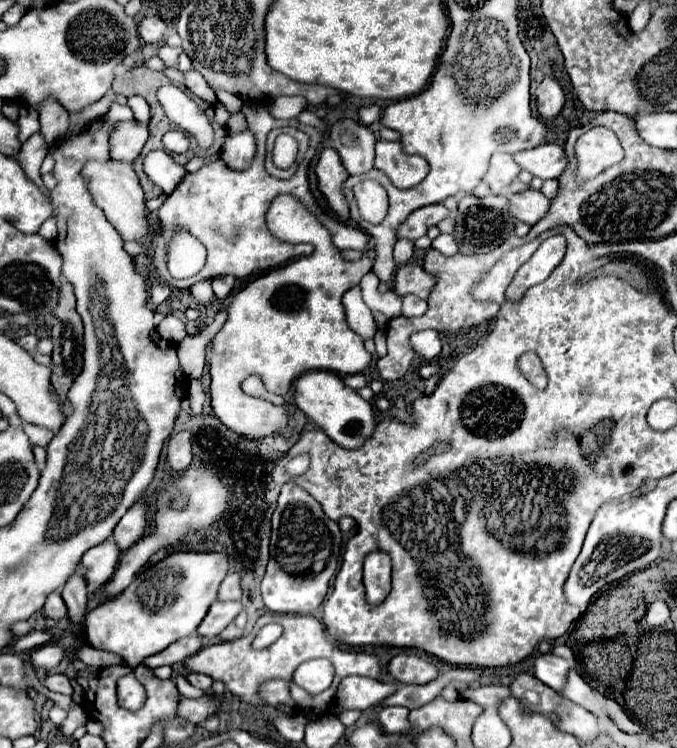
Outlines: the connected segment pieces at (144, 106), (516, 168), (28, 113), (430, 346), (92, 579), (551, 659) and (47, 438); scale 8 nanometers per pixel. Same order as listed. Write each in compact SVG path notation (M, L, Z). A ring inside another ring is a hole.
M138 95L130 97L130 99L128 99L128 107L132 107L134 117L136 117L138 123L146 123L146 125L148 125L148 121L150 121L150 117L148 117L150 107L148 107L148 103L146 103L142 97L138 97Z
M496 153L490 161L490 169L484 177L484 181L490 185L492 193L502 193L520 173L520 165L512 159L512 155L504 155L504 153Z
M22 105L20 107L18 125L20 125L20 141L26 141L32 133L36 133L40 129L40 125L38 125L38 111L34 107Z
M420 331L412 335L412 347L416 349L418 355L422 355L424 359L434 359L438 357L442 351L442 341L438 331Z
M108 537L104 543L88 549L82 555L80 563L82 563L84 577L88 579L88 591L90 593L98 591L110 579L110 575L116 569L118 557L120 557L120 549L118 549L114 537Z
M546 653L536 657L534 661L534 677L538 677L544 685L556 689L558 693L564 691L564 683L570 673L570 663L554 653Z
M24 425L24 431L28 431L28 437L30 437L30 443L32 445L40 445L40 447L46 447L50 441L52 441L52 437L54 437L54 433L48 433L48 431L44 431L42 427L36 427L36 425Z

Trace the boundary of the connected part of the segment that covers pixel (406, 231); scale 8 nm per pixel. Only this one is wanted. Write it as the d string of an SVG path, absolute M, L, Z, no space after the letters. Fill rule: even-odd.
M440 203L436 205L426 205L416 209L412 215L406 217L406 221L398 227L396 231L396 239L408 239L408 241L416 241L418 237L426 235L430 227L438 225L442 219L446 219L450 215L450 211Z

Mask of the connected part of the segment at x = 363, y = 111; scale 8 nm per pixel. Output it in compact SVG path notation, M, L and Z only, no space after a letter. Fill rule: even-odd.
M378 105L358 107L358 117L360 117L360 123L364 123L364 125L372 125L374 121L380 119L380 107L378 107Z

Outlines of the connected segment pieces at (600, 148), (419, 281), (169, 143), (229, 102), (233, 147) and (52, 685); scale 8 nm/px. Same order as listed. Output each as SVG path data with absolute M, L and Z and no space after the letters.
M594 127L578 139L576 155L578 155L578 175L582 179L592 179L600 171L618 163L624 157L624 151L614 131L606 127Z
M406 263L404 267L400 267L396 271L394 291L398 295L414 293L420 299L428 299L434 283L436 283L436 279L428 271L424 271L424 267L420 267L416 263Z
M168 131L162 141L164 141L166 151L174 151L174 153L180 153L190 145L188 135L184 131Z
M225 91L214 92L217 100L222 103L231 114L235 114L240 111L243 102L239 97Z
M246 129L242 133L230 133L228 135L220 157L226 163L226 167L230 167L234 171L244 171L250 167L254 153L256 153L254 135L252 135L252 131Z
M54 673L54 675L46 675L42 679L42 685L48 689L48 691L56 691L56 693L64 693L64 695L72 695L74 693L74 687L70 683L70 679L62 673Z

